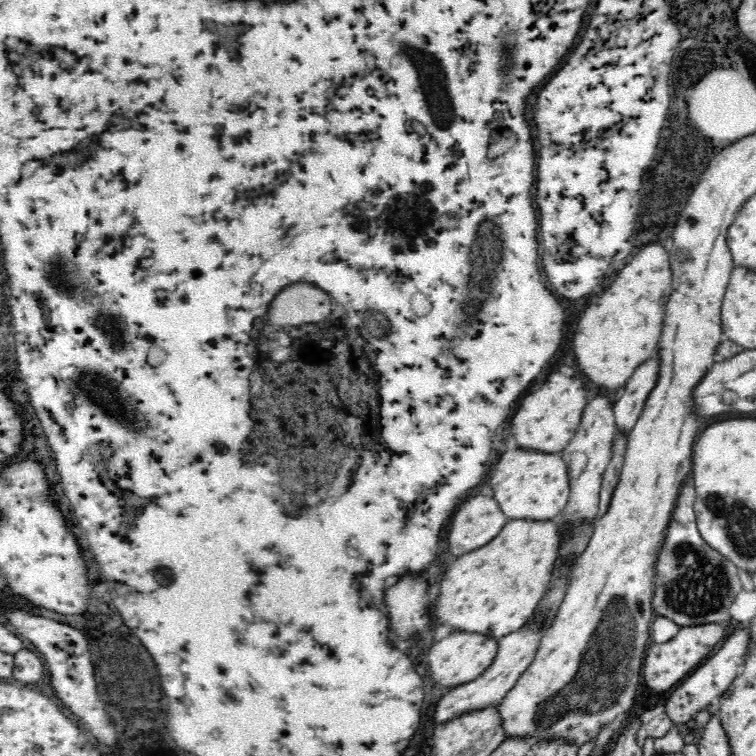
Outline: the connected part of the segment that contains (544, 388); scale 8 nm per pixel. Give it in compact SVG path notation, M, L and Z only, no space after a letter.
M554 372L548 380L532 394L528 394L518 412L512 418L512 434L520 448L538 450L540 453L563 452L564 447L574 438L581 421L584 407L588 404L586 386L581 378L564 376Z

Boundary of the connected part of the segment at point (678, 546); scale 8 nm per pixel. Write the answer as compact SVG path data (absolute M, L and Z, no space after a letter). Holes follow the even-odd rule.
M683 484L665 532L654 576L654 610L680 626L698 626L728 620L730 606L743 589L738 568L728 562L728 558L718 556L716 550L712 550L700 536L693 509L696 495L694 485ZM682 612L686 618L682 618Z

